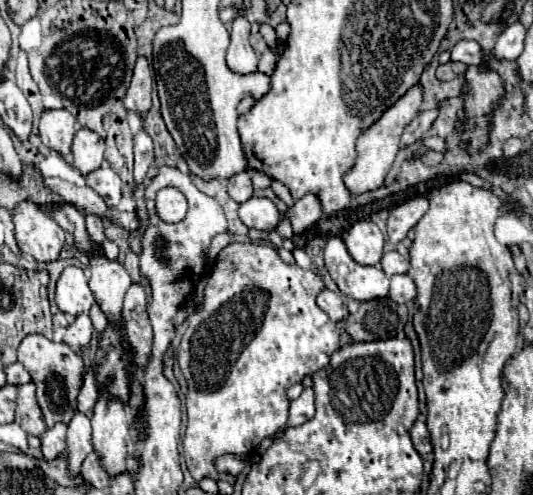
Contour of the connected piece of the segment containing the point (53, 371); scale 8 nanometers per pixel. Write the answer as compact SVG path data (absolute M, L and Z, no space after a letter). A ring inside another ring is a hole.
M28 335L18 347L18 361L24 365L32 377L32 383L36 385L36 399L42 409L46 427L52 427L58 421L68 423L76 413L76 397L84 381L82 357L66 343L54 343L44 335Z

